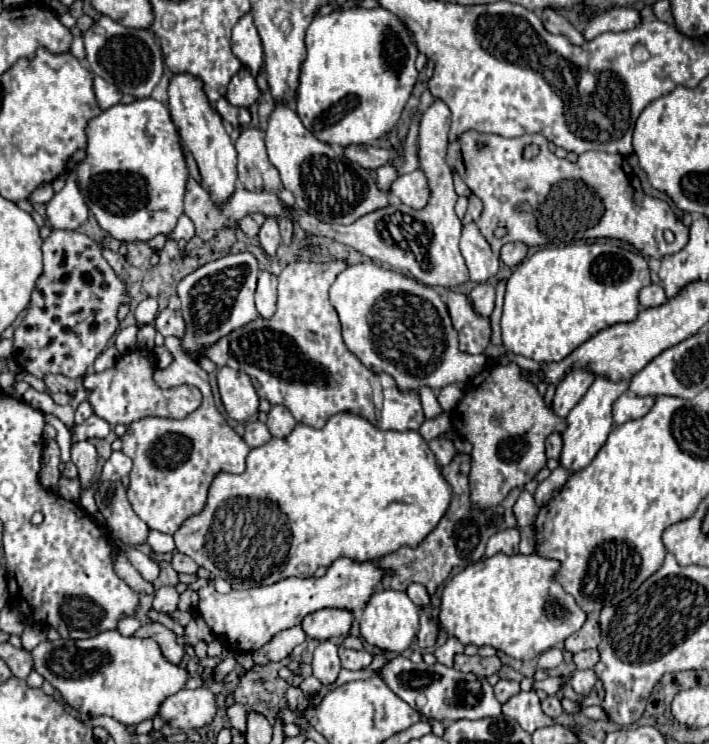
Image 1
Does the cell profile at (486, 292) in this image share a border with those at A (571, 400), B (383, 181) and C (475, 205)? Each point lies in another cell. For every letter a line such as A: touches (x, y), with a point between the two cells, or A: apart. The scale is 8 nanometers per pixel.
A: apart
B: apart
C: apart

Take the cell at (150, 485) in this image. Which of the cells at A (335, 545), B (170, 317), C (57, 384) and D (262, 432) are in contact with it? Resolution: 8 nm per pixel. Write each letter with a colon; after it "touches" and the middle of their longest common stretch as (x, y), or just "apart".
A: touches (209, 486)
B: touches (173, 335)
C: apart
D: touches (246, 443)

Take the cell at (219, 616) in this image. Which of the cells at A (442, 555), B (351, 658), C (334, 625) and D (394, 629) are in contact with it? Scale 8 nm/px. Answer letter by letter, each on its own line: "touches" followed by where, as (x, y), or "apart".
A: touches (382, 573)
B: apart
C: touches (326, 607)
D: touches (369, 598)

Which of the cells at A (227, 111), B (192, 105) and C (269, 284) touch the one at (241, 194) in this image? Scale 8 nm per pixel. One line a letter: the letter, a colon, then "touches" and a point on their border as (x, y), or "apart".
A: apart
B: touches (229, 196)
C: apart

